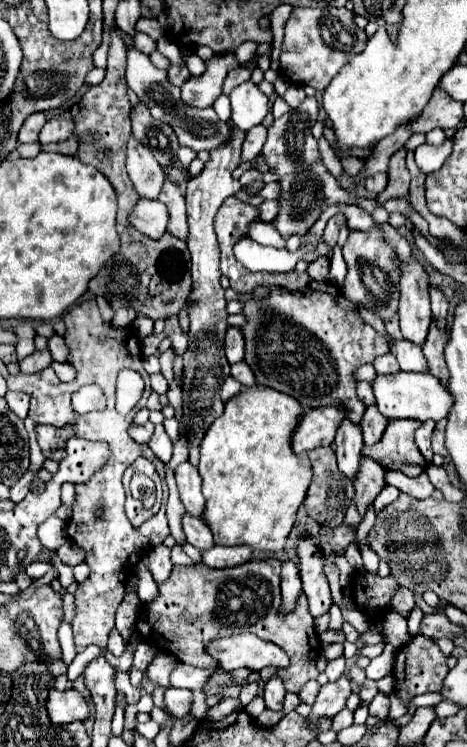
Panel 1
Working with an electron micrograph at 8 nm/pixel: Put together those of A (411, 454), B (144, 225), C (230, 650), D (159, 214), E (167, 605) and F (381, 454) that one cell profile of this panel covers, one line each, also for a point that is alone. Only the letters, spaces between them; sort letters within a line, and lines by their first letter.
A F
B D
C
E

